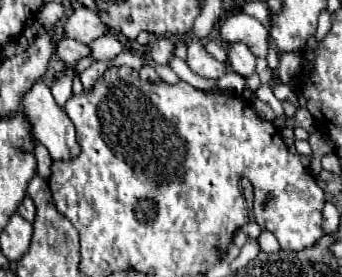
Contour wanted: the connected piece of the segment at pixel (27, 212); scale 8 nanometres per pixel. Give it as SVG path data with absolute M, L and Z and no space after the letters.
M25 197L25 199L21 201L21 205L19 205L17 213L19 213L23 219L27 219L29 223L35 219L35 205L31 203L31 199L29 199L29 197Z

